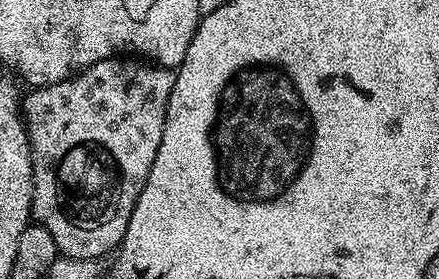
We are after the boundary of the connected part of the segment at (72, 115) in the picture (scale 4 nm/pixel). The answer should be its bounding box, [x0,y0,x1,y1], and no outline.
[23,57,174,260]

